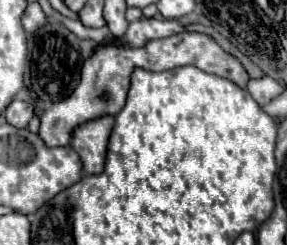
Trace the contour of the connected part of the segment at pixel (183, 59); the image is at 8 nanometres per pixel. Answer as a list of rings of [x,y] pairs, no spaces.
[[[178,33],[166,39],[152,39],[150,43],[146,43],[146,47],[122,47],[116,43],[98,45],[94,55],[83,63],[82,79],[74,89],[74,93],[64,101],[56,101],[50,109],[42,113],[38,135],[48,147],[70,145],[74,129],[80,127],[82,123],[94,121],[106,115],[116,117],[118,111],[122,111],[130,89],[130,73],[134,69],[140,67],[146,71],[168,71],[184,65],[194,65],[206,73],[214,73],[224,79],[230,79],[232,83],[238,83],[238,87],[242,89],[246,89],[250,79],[242,63],[230,53],[226,53],[212,37],[204,33]]]

